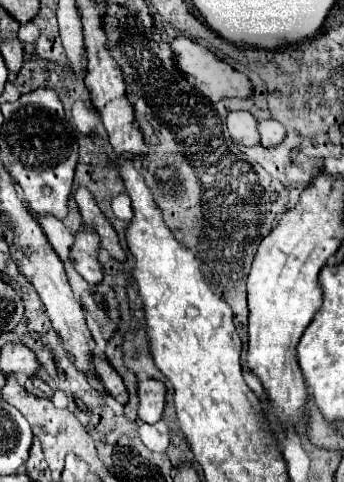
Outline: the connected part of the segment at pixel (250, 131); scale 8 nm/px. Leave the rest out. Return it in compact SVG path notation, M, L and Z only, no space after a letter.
M231 111L227 115L227 129L235 141L241 145L257 145L259 133L257 133L257 121L247 111Z

